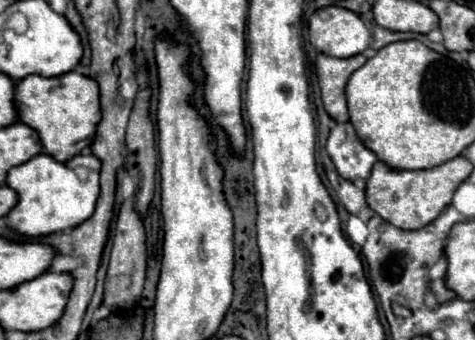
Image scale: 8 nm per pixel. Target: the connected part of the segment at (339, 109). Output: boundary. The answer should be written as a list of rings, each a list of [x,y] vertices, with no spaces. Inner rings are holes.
[[[318,53],[316,57],[316,73],[318,73],[318,83],[322,91],[322,103],[326,113],[334,121],[348,121],[348,109],[346,109],[346,83],[350,75],[366,63],[364,55],[354,55],[350,59],[334,59],[330,55]]]

